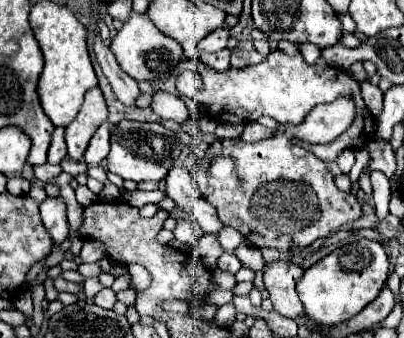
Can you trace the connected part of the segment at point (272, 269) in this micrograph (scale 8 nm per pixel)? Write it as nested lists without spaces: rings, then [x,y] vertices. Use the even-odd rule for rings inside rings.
[[[267,261],[263,265],[263,283],[273,301],[273,309],[291,319],[303,315],[303,303],[295,291],[295,283],[301,275],[303,269],[293,261]]]

